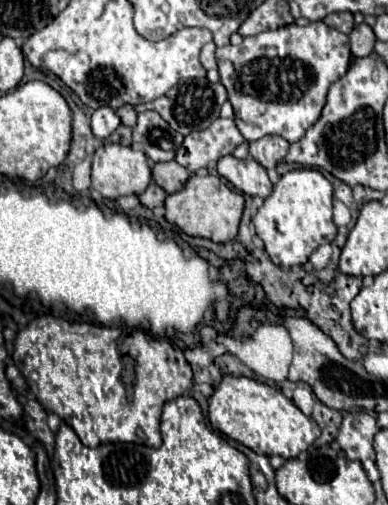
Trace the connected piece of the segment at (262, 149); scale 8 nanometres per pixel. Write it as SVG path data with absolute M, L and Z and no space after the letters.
M264 136L250 142L250 156L256 158L264 168L276 168L288 152L288 142L280 136Z

